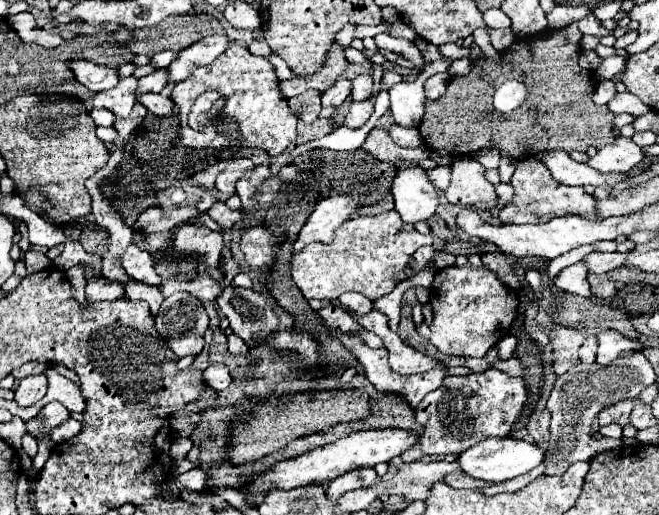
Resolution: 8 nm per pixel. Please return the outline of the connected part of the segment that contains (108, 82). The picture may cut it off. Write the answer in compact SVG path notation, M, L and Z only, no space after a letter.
M73 62L71 64L75 78L87 86L91 92L103 92L119 82L119 72L117 68L111 66L101 66L95 62Z

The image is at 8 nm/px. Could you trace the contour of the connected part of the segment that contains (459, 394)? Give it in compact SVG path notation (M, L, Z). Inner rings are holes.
M489 368L485 372L471 374L471 376L447 376L441 388L437 388L435 392L429 392L417 406L415 418L421 426L425 426L421 432L421 442L419 442L423 454L459 454L471 448L473 444L481 442L483 438L507 436L513 422L521 414L525 400L527 400L527 390L525 390L523 378L509 376L503 370Z

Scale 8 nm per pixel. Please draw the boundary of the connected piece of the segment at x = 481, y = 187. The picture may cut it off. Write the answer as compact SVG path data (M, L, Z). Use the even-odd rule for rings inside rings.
M471 156L455 158L451 184L445 190L447 200L451 204L459 204L465 208L469 208L481 200L495 200L497 194L493 190L493 184L487 182L483 172L485 172L485 168Z

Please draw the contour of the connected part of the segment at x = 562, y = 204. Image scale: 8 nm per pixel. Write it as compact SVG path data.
M521 160L513 172L511 186L514 196L511 203L504 206L499 212L499 220L503 224L539 224L547 222L555 216L565 214L581 214L585 218L599 218L595 216L595 198L585 194L583 188L573 188L559 184L553 180L551 172L539 160Z

